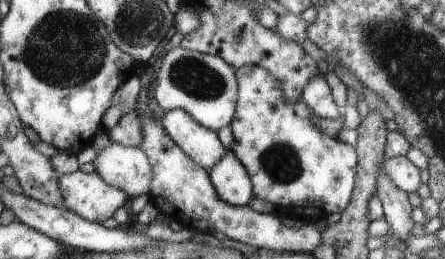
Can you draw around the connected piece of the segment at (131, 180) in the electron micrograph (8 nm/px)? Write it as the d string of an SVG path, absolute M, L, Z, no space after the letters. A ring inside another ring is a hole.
M110 143L102 147L92 162L95 172L108 185L124 190L132 197L147 193L154 179L154 166L147 152L139 147Z

